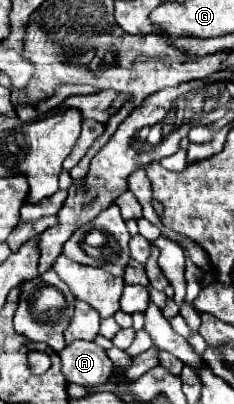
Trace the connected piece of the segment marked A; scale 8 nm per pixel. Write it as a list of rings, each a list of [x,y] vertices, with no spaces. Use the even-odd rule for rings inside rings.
[[[73,342],[59,352],[59,358],[63,376],[73,384],[99,386],[113,374],[113,364],[109,362],[105,350],[95,342]]]

